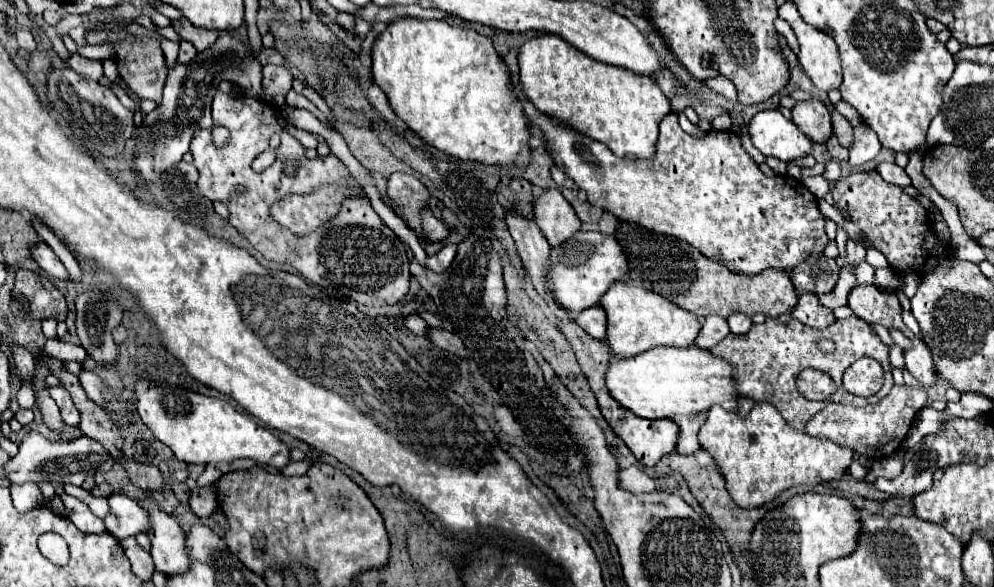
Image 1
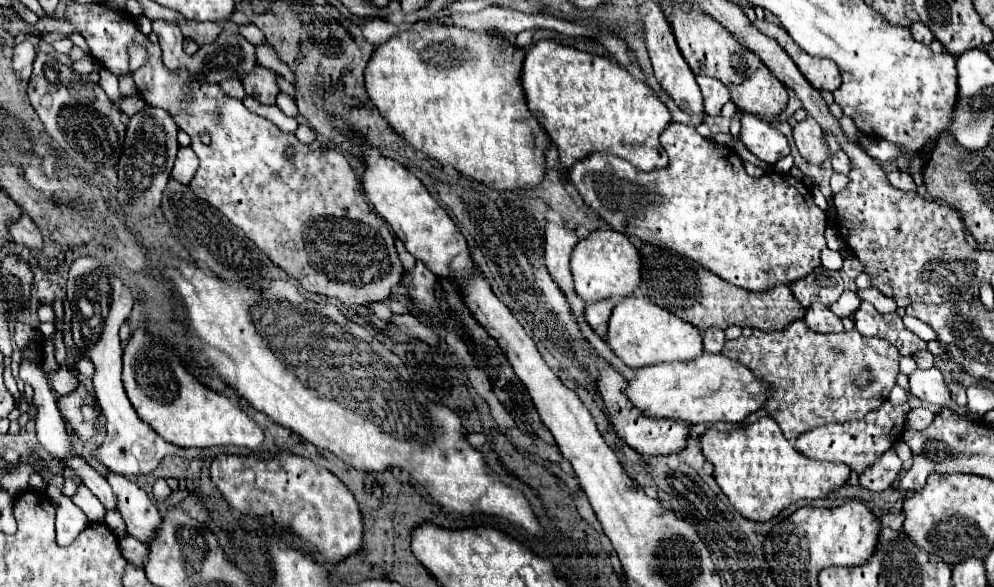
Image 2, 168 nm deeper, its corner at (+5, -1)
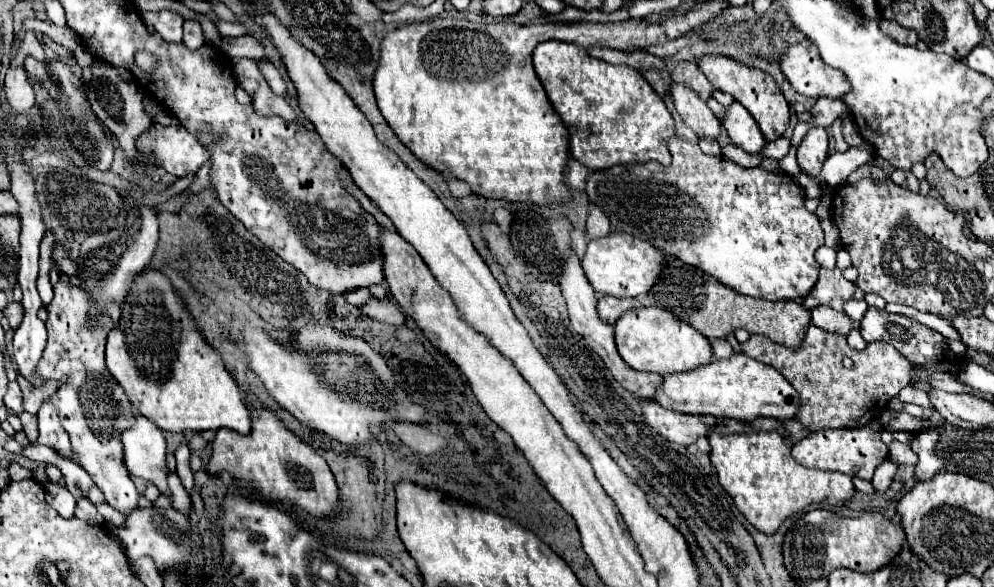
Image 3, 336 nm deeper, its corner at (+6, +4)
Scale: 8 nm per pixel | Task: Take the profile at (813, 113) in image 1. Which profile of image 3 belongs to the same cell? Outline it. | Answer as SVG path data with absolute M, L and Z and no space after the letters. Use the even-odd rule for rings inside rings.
M811 128L797 150L797 164L807 176L817 176L827 158L829 134L825 128Z

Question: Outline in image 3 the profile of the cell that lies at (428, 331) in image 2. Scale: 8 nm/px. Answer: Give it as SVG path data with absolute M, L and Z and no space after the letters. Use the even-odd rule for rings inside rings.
M369 298L369 300L361 306L361 312L363 312L365 316L377 320L377 322L397 324L397 326L405 324L405 316L401 314L399 306L393 304L391 300L387 300L387 298L383 298L383 300L379 300L379 298Z

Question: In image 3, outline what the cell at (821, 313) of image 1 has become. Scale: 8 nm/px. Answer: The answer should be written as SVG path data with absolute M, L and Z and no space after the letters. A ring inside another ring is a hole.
M819 306L817 310L811 310L811 316L813 316L811 322L827 332L839 332L847 336L853 330L851 318L845 312L837 312L837 310L829 310L827 306Z

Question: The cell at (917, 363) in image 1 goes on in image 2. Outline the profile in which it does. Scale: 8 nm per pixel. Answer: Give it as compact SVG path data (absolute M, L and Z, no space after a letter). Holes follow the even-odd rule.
M936 367L934 369L916 369L914 373L910 373L910 393L920 397L926 403L952 409L960 417L970 417L970 415L966 415L966 407L958 407L956 403L952 403L950 391L946 389L942 373Z

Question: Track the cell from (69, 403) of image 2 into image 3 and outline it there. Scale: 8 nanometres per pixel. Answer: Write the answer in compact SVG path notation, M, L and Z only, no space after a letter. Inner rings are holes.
M61 274L53 288L55 296L45 306L49 314L45 322L49 338L35 372L43 380L59 380L59 390L49 400L57 410L63 430L69 434L73 460L85 468L91 480L101 488L109 506L121 514L129 514L129 510L137 508L139 494L125 468L121 434L133 426L135 410L105 364L105 340L115 324L107 314L99 316L93 298L79 286L71 286L65 274ZM91 316L97 318L93 326L89 326Z

